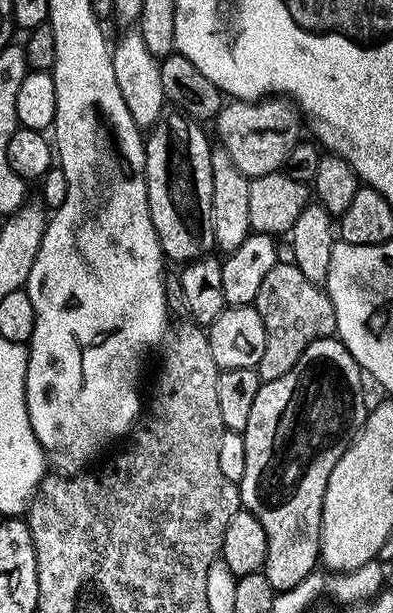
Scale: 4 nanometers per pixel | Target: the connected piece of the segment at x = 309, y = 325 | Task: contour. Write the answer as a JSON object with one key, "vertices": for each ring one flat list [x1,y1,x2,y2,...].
{"vertices":[[278,261,267,271,256,290,253,306,263,320,267,338,262,360,255,369,262,382,283,377,311,340,330,338,336,334,335,309,328,292,309,281,292,261]]}

